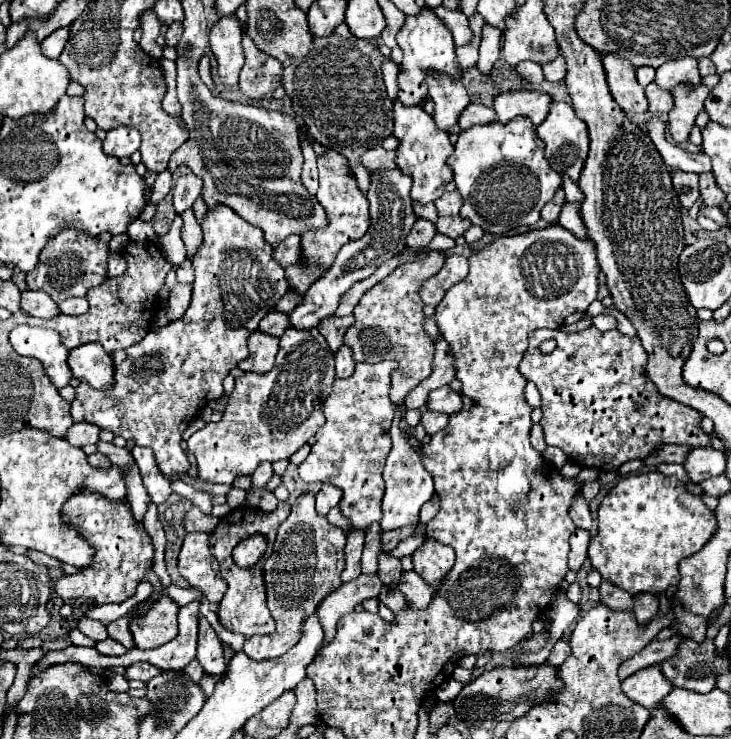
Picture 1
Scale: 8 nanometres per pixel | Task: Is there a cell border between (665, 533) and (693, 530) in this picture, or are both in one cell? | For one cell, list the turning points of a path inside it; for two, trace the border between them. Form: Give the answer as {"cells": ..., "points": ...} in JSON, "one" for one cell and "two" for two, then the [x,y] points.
{"cells":"one","points":[[680,532]]}

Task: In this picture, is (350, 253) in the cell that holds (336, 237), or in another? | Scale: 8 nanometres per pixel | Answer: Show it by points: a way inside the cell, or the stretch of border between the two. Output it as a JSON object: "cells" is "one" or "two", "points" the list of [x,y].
{"cells":"two","points":[[309,289],[320,278],[320,275],[331,267],[339,250],[345,244],[362,238],[367,233],[367,230],[369,230],[369,201],[366,195]]}

